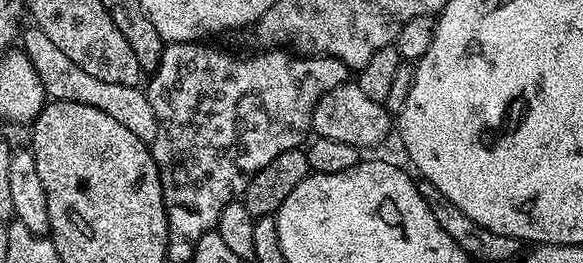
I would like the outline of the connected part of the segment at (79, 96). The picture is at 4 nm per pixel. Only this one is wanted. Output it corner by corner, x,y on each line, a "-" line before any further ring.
37,27
30,28
22,30
23,45
21,45
21,49
33,63
43,84
43,89
47,92
50,100
89,103
89,107
97,107
97,111
105,111
105,115
113,115
113,119
117,119
117,123
129,127
129,131
133,131
133,135
137,135
137,139
150,143
155,138
157,115
142,88
121,83
105,83
105,79
96,79
94,75
88,75
86,71
81,71
81,67
77,67
77,63
73,63
73,59
69,59
69,55
65,55
65,51
60,51
53,44
53,39
49,39
49,35
45,35
45,31
41,31

